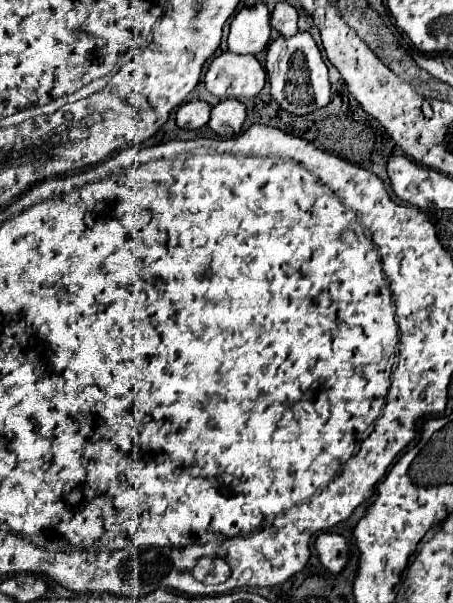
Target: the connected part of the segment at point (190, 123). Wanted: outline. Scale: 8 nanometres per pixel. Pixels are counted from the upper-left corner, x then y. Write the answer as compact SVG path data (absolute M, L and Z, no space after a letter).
M193 100L193 102L185 102L179 110L177 110L177 124L181 128L201 128L203 124L207 124L211 114L211 106L203 100Z

